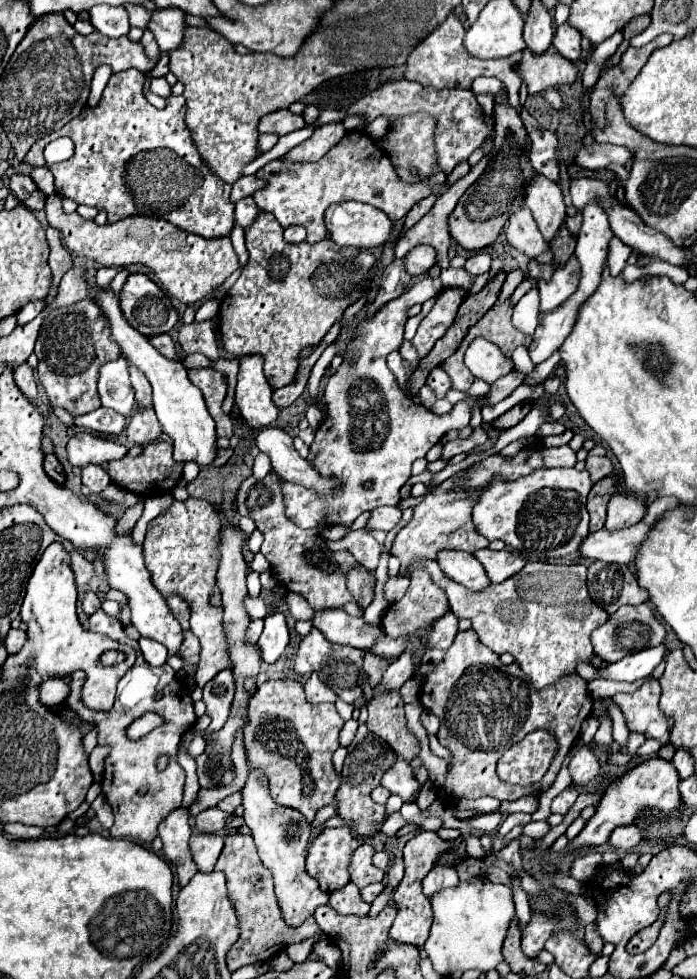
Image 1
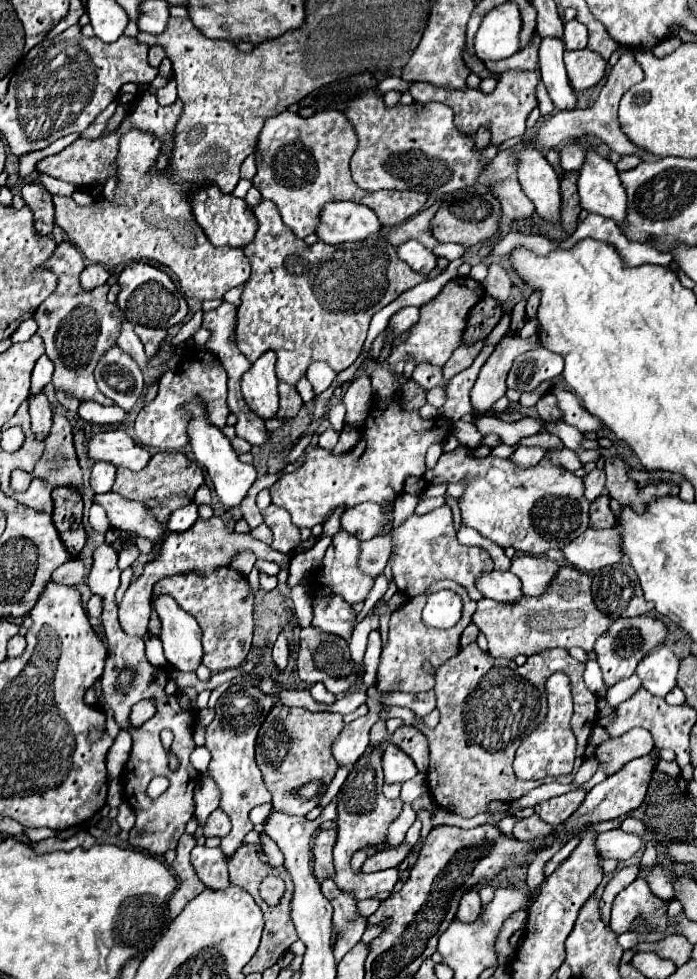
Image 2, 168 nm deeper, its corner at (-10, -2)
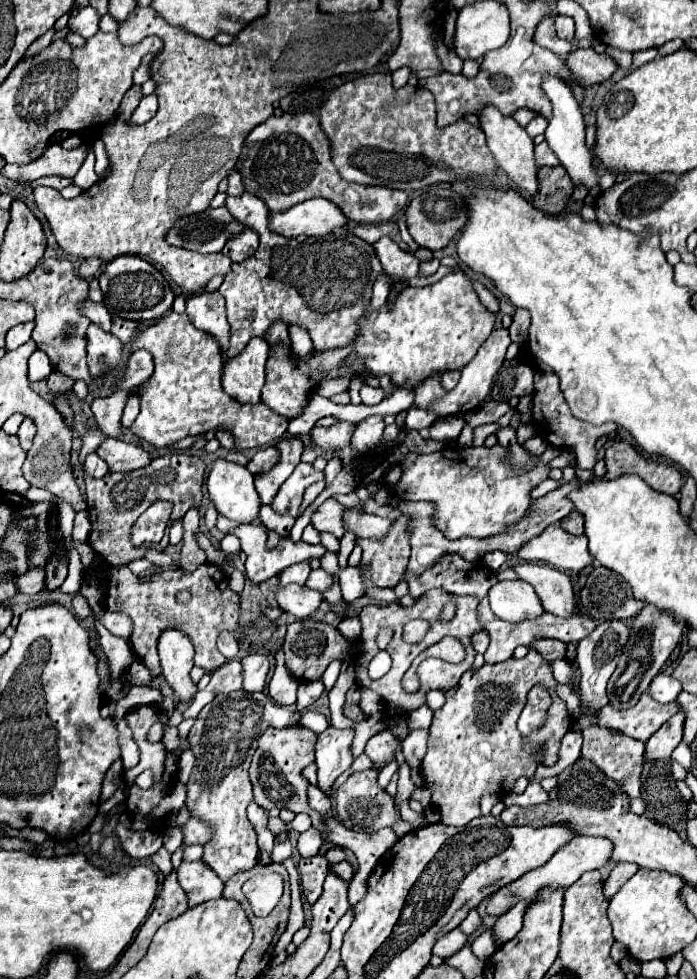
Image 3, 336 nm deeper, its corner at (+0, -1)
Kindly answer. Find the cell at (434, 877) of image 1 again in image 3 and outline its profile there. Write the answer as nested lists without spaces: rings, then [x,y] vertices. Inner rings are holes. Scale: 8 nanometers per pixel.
[[[473,908],[473,912],[469,912],[467,914],[467,918],[459,924],[459,928],[465,932],[465,934],[473,934],[477,928],[479,928],[479,924],[481,924],[481,918],[479,918],[479,914],[475,912],[475,908]]]

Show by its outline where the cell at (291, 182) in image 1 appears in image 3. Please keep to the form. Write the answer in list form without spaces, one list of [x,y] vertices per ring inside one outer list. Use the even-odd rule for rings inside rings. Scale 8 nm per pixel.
[[[311,112],[271,116],[251,130],[237,160],[237,170],[243,176],[245,190],[261,198],[271,212],[285,212],[307,198],[321,196],[335,202],[357,224],[381,224],[401,212],[409,200],[403,190],[345,182],[331,160],[331,140]]]

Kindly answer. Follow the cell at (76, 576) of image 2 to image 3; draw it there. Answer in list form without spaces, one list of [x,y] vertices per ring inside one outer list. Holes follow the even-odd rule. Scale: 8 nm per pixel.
[[[31,568],[27,574],[17,578],[17,586],[25,594],[37,594],[39,590],[45,588],[45,568]]]

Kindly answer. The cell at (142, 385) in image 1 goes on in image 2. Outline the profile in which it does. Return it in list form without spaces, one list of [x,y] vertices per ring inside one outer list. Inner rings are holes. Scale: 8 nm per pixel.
[[[123,319],[123,323],[121,323],[121,333],[119,333],[119,337],[117,337],[117,345],[119,345],[125,353],[129,353],[129,355],[141,365],[141,369],[145,369],[149,357],[145,357],[145,351],[143,351],[143,347],[141,347],[139,337],[137,337],[135,331],[133,331],[133,325],[131,325],[129,321],[125,321],[125,319]]]

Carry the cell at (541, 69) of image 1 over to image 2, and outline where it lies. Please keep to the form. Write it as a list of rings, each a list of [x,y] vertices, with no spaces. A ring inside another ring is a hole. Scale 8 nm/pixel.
[[[579,49],[565,53],[565,67],[573,89],[579,91],[597,85],[605,77],[607,61],[591,49]]]

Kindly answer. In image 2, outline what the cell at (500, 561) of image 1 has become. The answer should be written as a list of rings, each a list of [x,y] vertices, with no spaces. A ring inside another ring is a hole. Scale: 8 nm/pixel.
[[[519,555],[511,561],[511,573],[515,573],[525,589],[525,595],[541,597],[549,591],[555,575],[559,571],[559,563],[549,561],[545,557]]]

